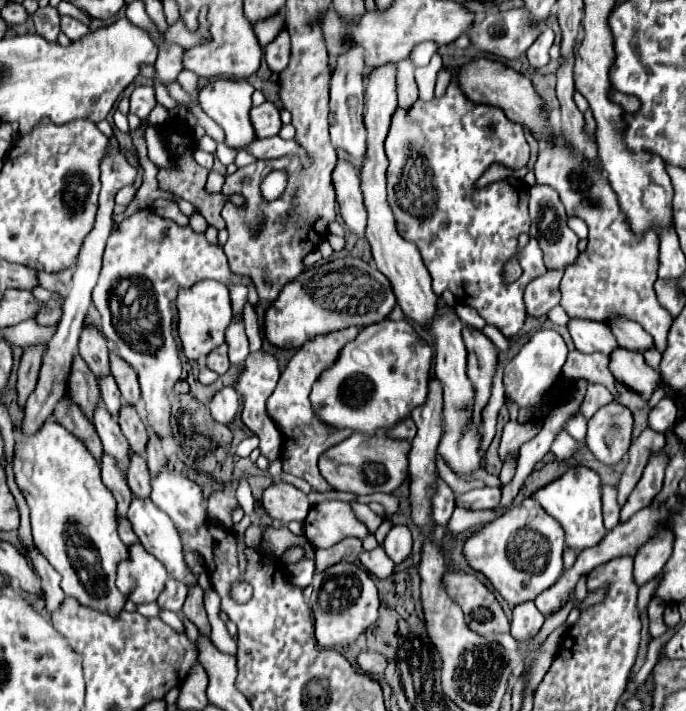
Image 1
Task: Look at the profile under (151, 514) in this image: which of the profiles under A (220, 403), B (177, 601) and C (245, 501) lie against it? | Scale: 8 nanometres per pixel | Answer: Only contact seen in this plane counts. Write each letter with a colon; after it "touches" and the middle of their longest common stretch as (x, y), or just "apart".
A: apart
B: touches (179, 580)
C: apart

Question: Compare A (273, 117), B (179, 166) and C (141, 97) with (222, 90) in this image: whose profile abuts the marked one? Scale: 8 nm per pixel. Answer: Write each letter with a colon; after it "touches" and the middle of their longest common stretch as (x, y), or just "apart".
A: touches (252, 123)
B: apart
C: apart

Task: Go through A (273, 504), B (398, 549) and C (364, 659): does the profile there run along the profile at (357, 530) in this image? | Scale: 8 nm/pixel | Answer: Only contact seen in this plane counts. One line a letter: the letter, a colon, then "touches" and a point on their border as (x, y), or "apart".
A: touches (308, 513)
B: apart
C: apart

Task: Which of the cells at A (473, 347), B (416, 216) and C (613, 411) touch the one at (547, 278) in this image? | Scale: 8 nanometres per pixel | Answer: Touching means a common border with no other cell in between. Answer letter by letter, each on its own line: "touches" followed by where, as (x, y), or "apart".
A: apart
B: touches (524, 291)
C: apart

